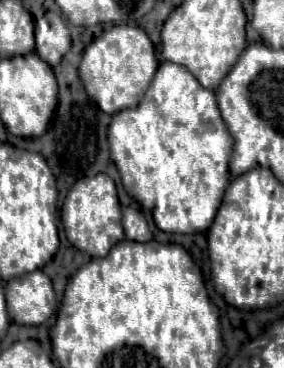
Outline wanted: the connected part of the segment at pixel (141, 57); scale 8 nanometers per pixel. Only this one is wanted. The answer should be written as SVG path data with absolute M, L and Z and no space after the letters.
M115 25L85 47L79 77L87 95L101 107L101 111L113 115L117 111L137 107L151 85L157 65L155 47L141 27Z

